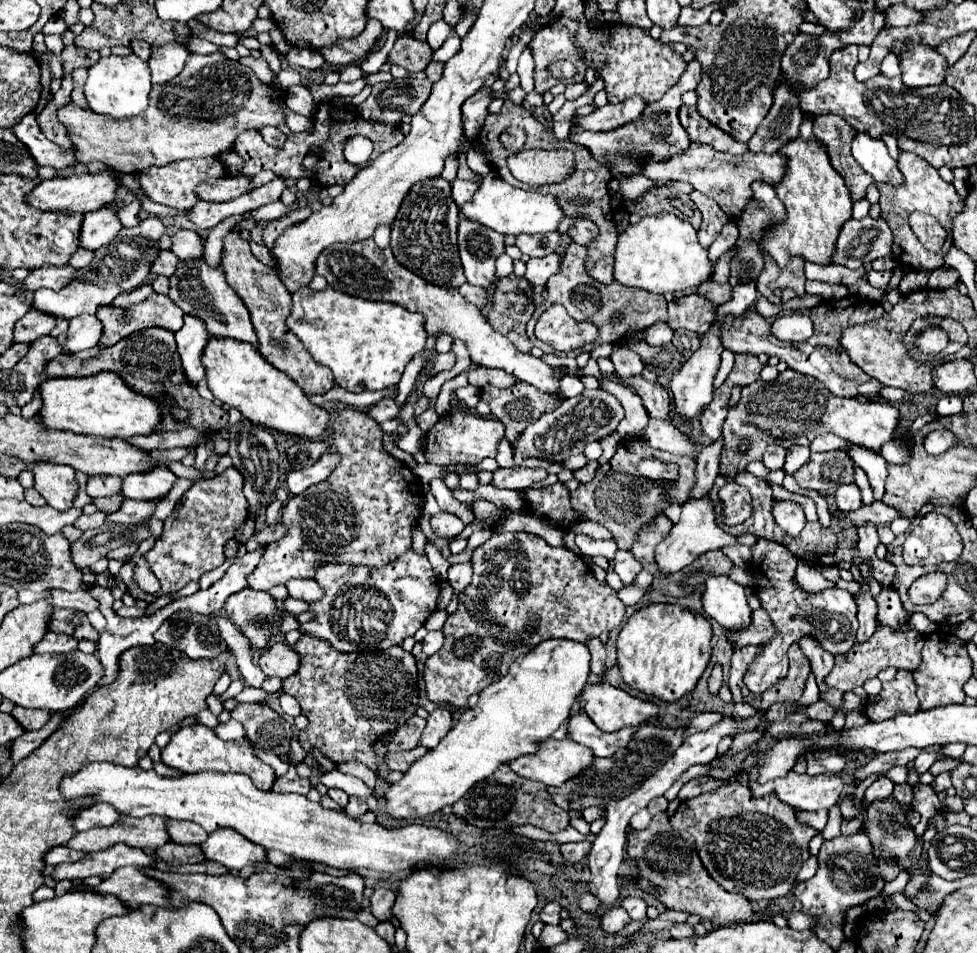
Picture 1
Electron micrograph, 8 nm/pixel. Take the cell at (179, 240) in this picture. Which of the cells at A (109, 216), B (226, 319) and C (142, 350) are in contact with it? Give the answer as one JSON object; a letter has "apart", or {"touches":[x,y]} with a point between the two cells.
{"A":"apart","B":{"touches":[193,259]},"C":"apart"}

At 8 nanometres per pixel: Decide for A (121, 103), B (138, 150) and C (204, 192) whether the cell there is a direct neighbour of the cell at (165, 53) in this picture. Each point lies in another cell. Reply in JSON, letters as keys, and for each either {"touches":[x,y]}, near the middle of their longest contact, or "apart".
{"A":{"touches":[149,72]},"B":{"touches":[175,75]},"C":"apart"}

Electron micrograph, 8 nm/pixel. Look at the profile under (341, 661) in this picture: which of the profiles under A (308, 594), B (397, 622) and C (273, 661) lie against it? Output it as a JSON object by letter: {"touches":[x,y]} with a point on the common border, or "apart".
{"A":"apart","B":{"touches":[348,651]},"C":{"touches":[299,662]}}

